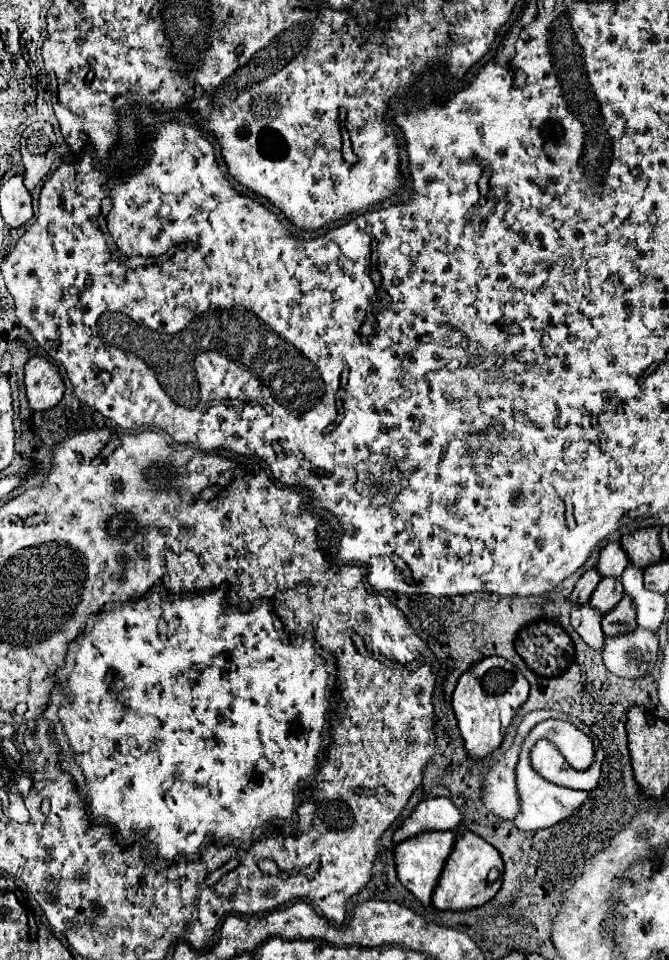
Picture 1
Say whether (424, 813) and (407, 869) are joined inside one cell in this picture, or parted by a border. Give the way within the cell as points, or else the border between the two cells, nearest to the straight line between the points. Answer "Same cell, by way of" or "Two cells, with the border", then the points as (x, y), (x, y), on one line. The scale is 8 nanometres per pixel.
Two cells, with the border (395, 844), (401, 843), (402, 841), (411, 840), (411, 838), (420, 836), (422, 833), (455, 831)

